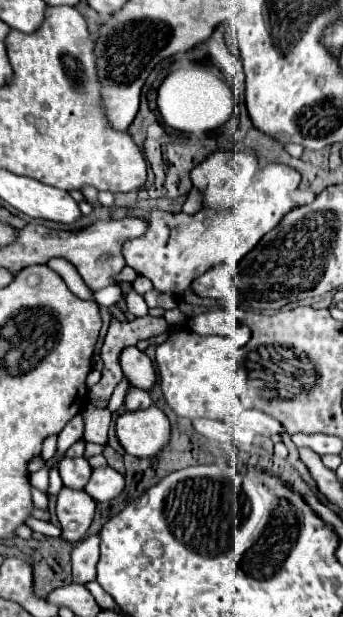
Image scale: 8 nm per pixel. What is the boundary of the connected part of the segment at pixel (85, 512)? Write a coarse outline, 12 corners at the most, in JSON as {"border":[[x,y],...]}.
{"border":[[61,487],[55,513],[63,539],[81,541],[95,501],[85,491]]}

